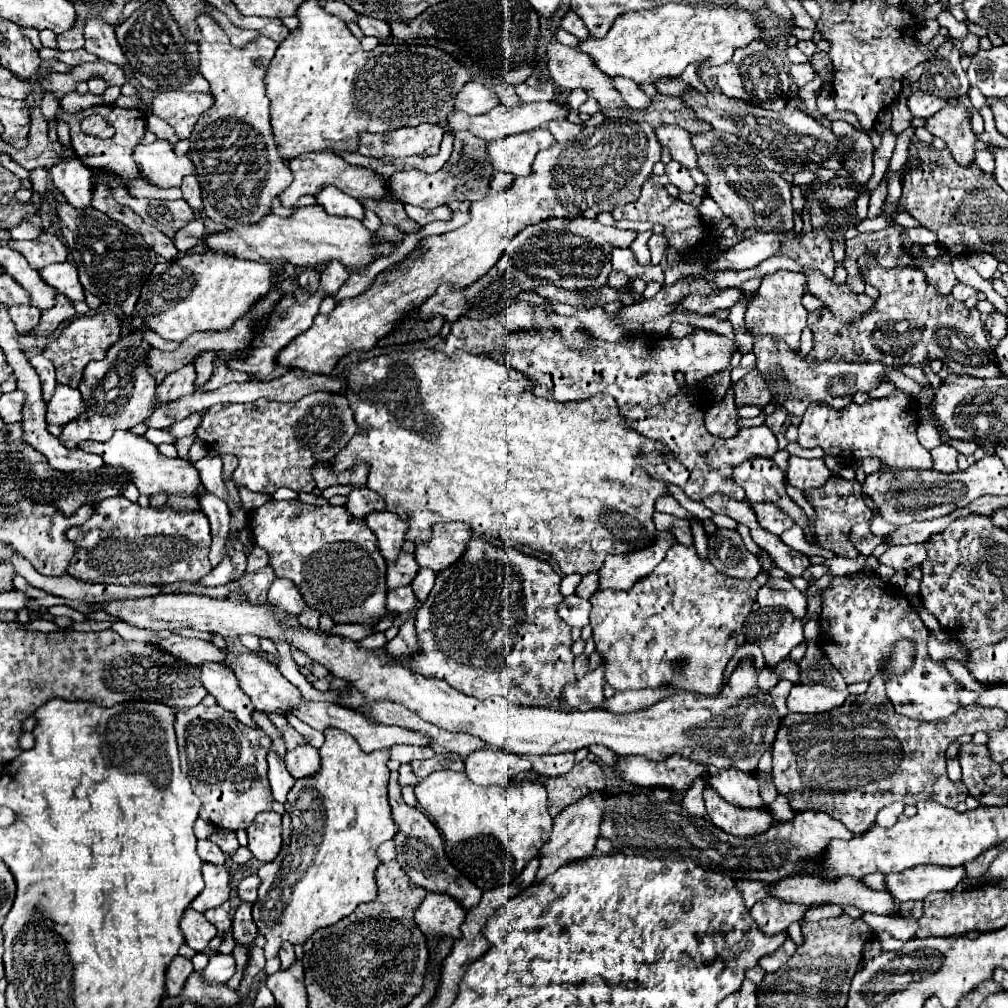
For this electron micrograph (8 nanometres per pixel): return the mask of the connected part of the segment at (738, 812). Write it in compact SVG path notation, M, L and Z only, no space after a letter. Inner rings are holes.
M714 788L704 790L704 802L712 824L734 836L760 834L772 824L772 816L764 808L736 808L714 792Z

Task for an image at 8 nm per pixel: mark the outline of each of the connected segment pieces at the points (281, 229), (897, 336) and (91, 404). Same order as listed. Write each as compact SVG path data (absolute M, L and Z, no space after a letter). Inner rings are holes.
M322 206L294 208L294 212L286 218L266 214L258 224L238 224L232 230L214 232L200 240L210 252L238 256L242 260L252 260L262 264L278 264L284 260L300 268L322 268L328 262L338 260L348 270L356 270L356 272L364 270L378 256L386 256L390 252L388 246L384 246L382 250L372 246L372 232L366 230L360 220L330 216Z
M866 256L860 258L860 264L868 266L870 272L866 276L866 284L874 286L880 296L874 302L874 306L864 312L862 316L854 318L852 322L838 320L826 306L818 308L816 312L810 312L808 316L808 328L814 332L814 348L806 356L808 360L844 360L844 362L884 362L884 364L926 364L932 360L942 360L952 372L956 374L968 374L976 378L996 378L1000 376L1000 370L996 366L994 350L988 346L986 332L980 322L980 312L966 308L964 302L958 302L952 294L942 296L926 278L926 274L920 268L880 268Z
M140 326L132 332L122 334L118 338L118 342L108 348L106 356L100 362L88 364L88 368L84 370L84 386L88 386L88 388L80 388L82 400L86 404L86 412L84 412L84 416L78 416L76 420L72 420L72 424L64 426L64 430L60 434L60 440L64 442L64 446L76 448L82 440L106 442L112 438L112 434L116 430L130 430L132 426L144 422L154 412L158 394L156 394L156 380L148 374L146 356L152 350L152 346L144 340L146 332L148 332L148 328ZM112 368L116 368L116 372L120 376L116 388L98 388L96 384L102 384L106 372Z

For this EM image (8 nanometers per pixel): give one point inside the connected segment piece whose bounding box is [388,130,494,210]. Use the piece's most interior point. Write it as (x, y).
(466, 176)

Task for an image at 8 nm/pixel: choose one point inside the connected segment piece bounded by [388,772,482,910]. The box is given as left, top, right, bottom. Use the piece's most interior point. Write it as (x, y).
(419, 848)

